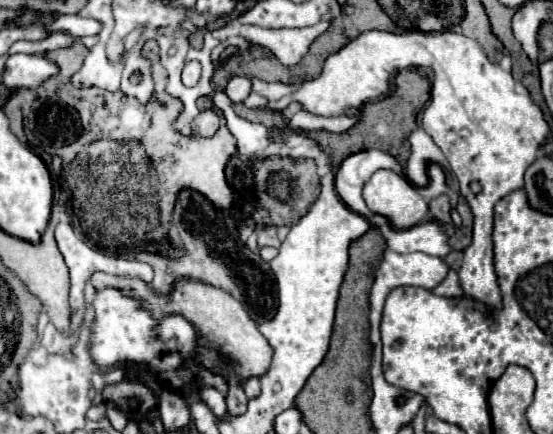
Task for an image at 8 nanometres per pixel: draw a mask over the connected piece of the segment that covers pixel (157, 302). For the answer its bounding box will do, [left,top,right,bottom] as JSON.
[91,272,273,416]

